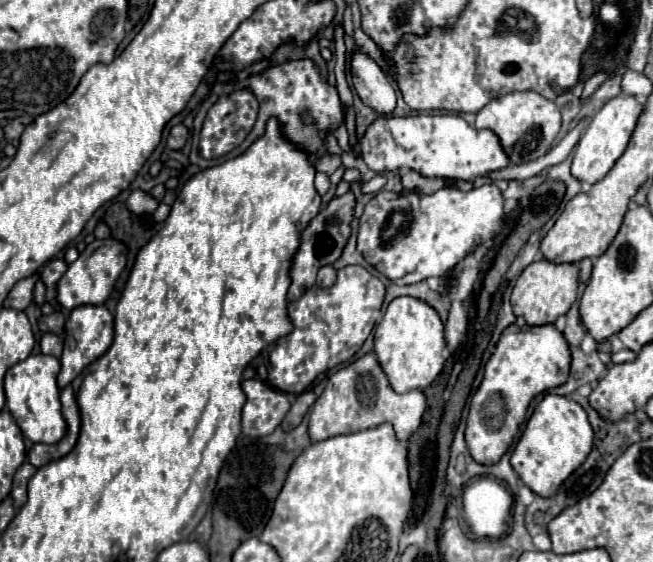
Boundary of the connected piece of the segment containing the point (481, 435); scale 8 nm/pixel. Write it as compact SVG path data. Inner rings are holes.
M509 325L501 333L497 349L485 365L483 381L471 401L465 429L465 441L471 457L481 465L497 463L519 433L531 399L539 393L545 393L547 389L563 385L567 381L569 367L571 351L563 333L559 333L555 325Z

